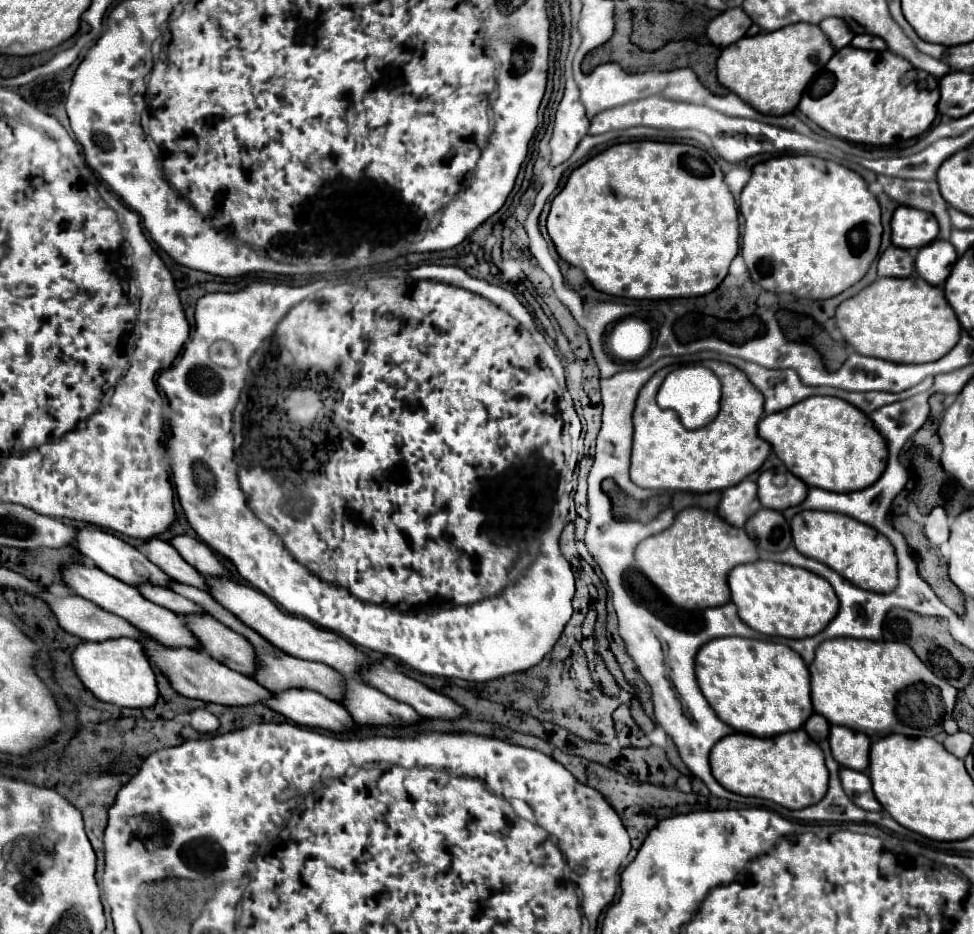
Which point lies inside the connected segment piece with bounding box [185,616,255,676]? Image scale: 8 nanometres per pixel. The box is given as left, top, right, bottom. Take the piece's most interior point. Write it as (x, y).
(226, 646)

